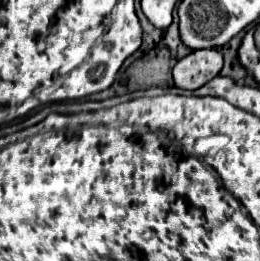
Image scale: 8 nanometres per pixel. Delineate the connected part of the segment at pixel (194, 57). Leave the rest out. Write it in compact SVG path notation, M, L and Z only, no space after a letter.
M217 48L194 50L178 60L172 69L173 81L178 88L198 90L210 78L218 76L222 67L222 53Z

